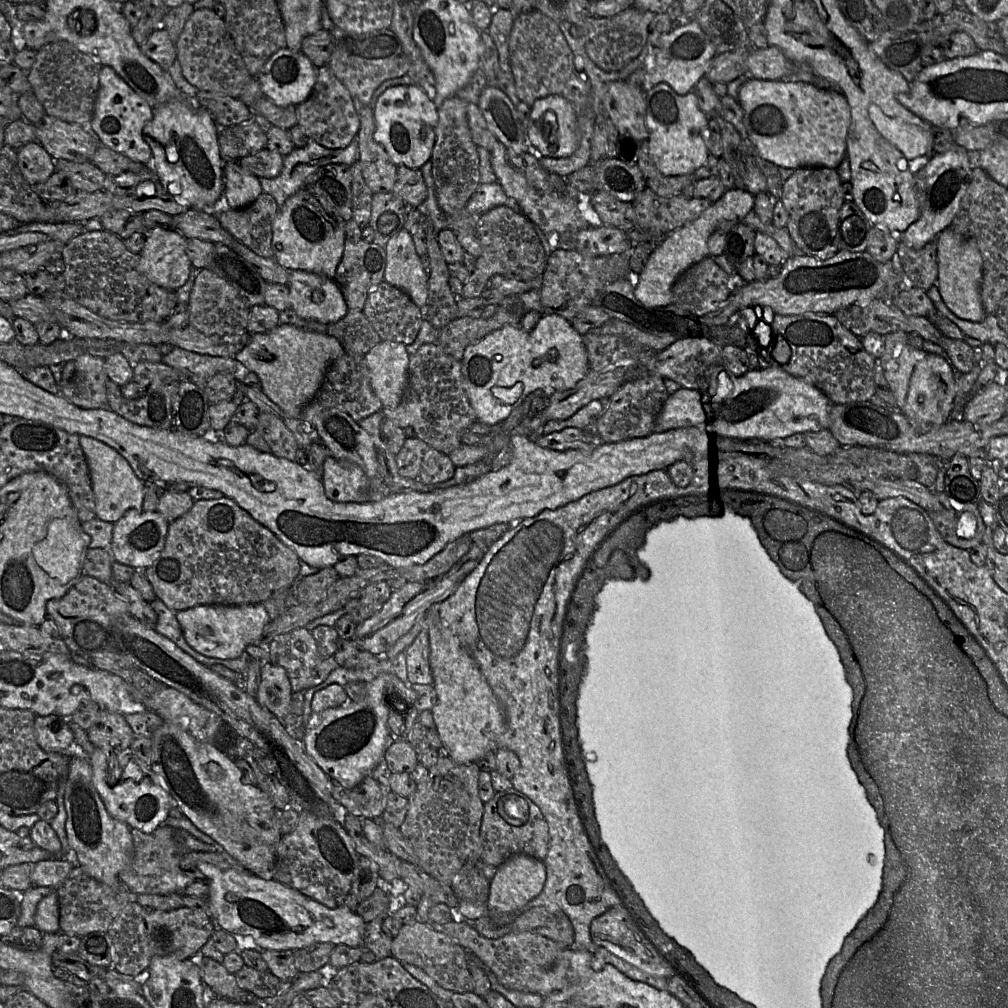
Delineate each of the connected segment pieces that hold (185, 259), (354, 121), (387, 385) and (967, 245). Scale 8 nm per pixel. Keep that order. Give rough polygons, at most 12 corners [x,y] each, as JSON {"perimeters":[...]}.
{"perimeters":[[[149,229],[139,271],[176,291],[189,278],[187,239]],[[328,66],[316,69],[297,125],[329,149],[360,127],[352,96]],[[381,340],[363,367],[383,408],[400,404],[408,381],[405,344]],[[948,228],[936,237],[945,305],[981,322],[983,258]]]}

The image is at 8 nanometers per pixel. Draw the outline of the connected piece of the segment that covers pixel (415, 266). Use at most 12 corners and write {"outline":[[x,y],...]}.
{"outline":[[403,228],[385,246],[384,281],[424,311],[428,275]]}

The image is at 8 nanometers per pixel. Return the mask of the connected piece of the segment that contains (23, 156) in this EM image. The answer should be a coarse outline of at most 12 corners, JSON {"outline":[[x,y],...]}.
{"outline":[[38,142],[16,154],[22,176],[31,186],[55,171],[54,159]]}

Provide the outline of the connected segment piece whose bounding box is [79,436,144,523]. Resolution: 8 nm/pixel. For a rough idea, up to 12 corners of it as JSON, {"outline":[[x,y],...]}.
{"outline":[[88,436],[79,443],[96,517],[143,511],[144,486],[128,461]]}

